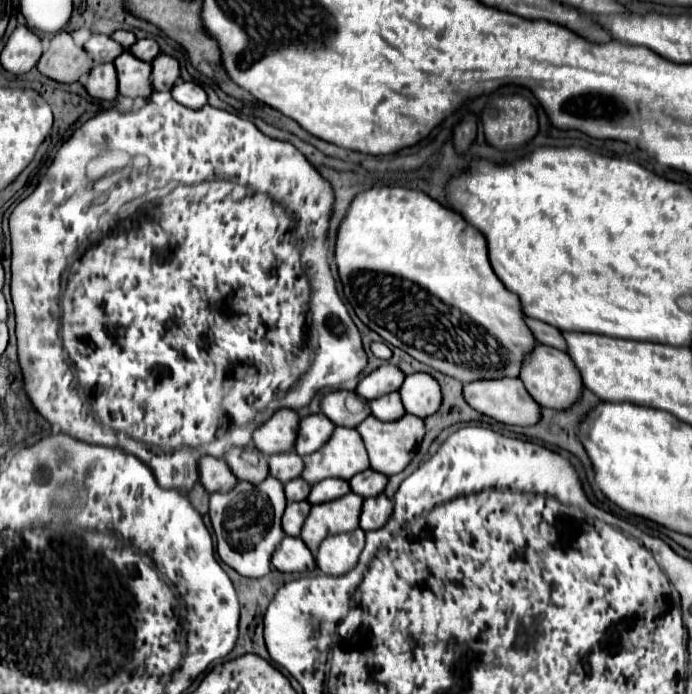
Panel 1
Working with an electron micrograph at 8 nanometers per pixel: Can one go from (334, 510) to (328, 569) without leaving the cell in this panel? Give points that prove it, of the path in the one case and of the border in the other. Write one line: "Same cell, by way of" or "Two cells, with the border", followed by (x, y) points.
Two cells, with the border (314, 556), (316, 556), (316, 554), (318, 553), (319, 545), (325, 540), (325, 537), (360, 528)

